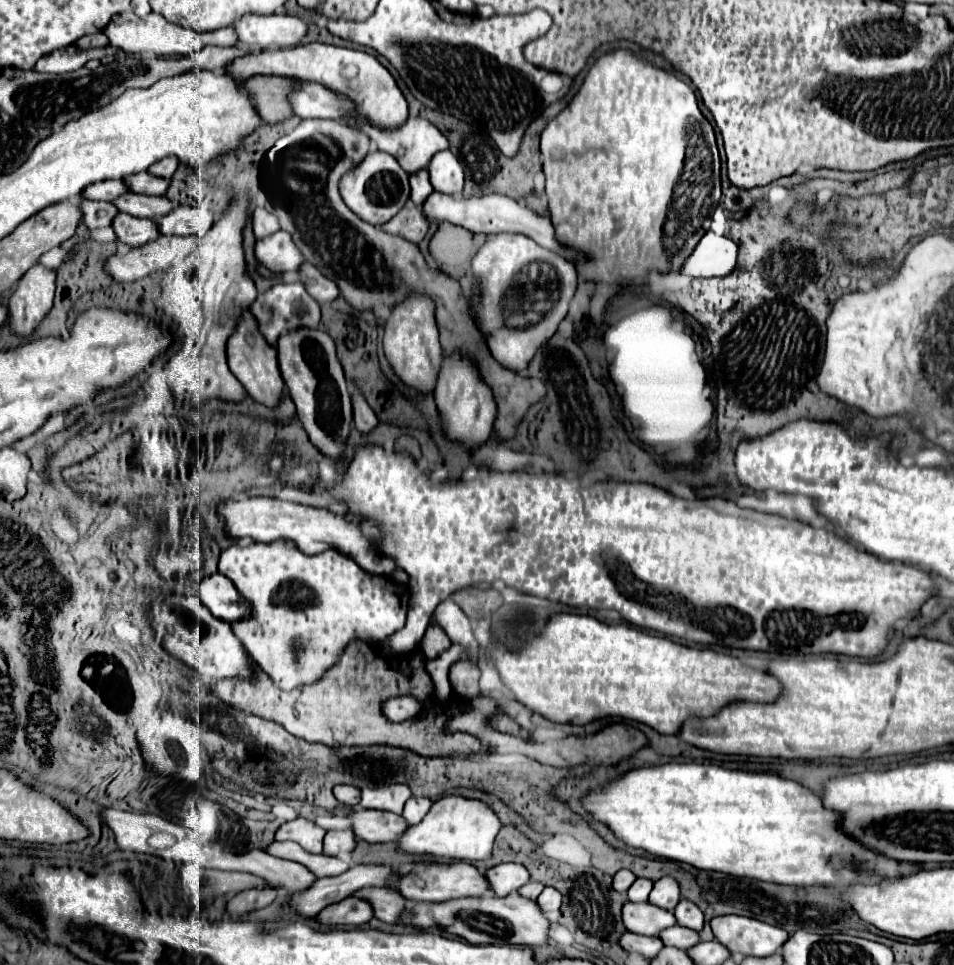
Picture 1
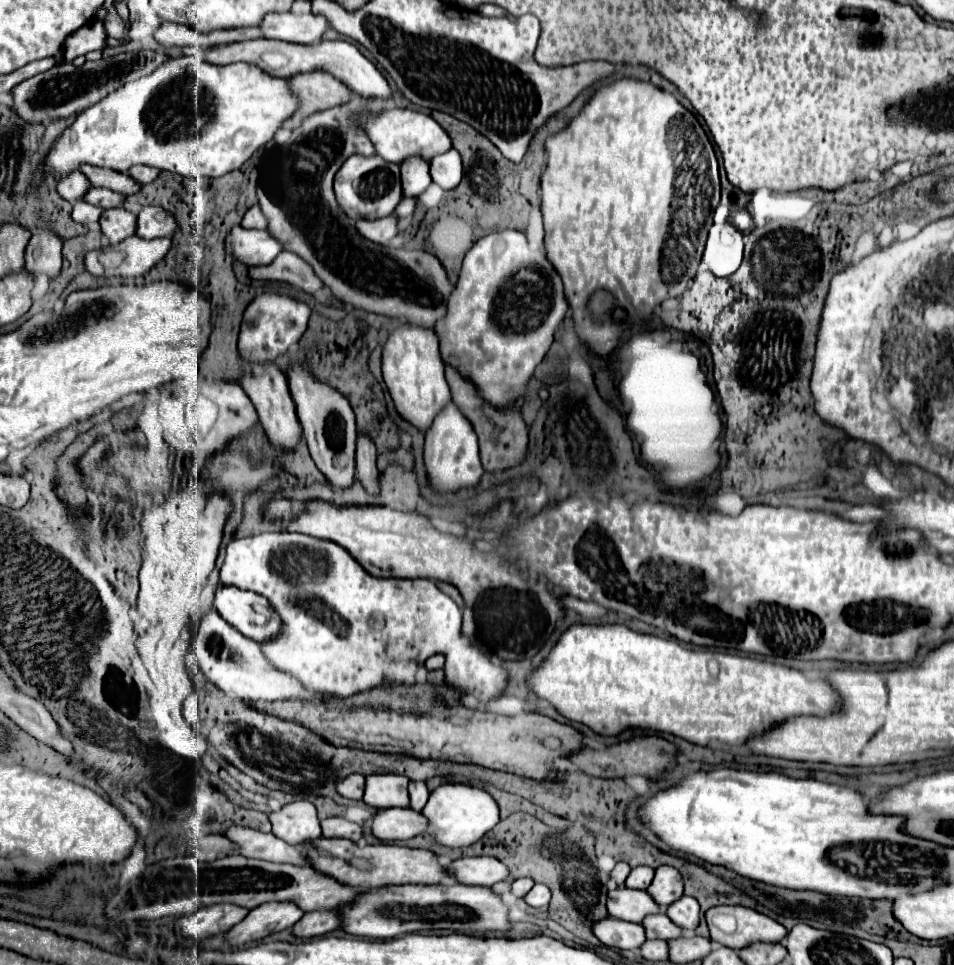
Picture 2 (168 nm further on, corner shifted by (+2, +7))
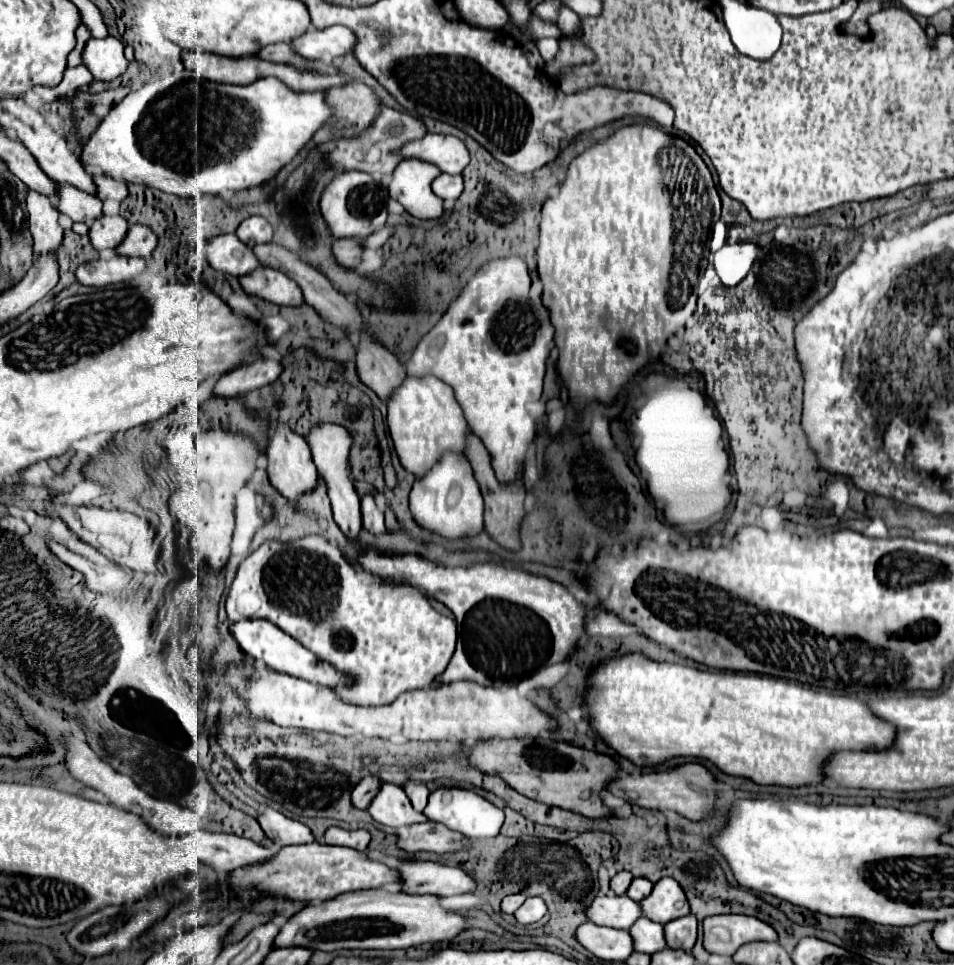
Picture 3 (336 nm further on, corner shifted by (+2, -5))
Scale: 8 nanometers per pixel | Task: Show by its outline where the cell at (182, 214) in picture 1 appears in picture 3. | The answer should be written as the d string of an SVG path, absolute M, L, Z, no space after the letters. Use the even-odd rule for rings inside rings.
M134 224L128 230L128 236L124 238L124 242L120 244L120 248L116 248L118 254L122 256L142 256L148 258L152 256L154 248L156 248L156 234L150 226L146 224Z

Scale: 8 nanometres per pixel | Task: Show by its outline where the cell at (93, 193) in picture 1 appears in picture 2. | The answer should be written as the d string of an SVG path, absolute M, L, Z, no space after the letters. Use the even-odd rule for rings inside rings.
M72 172L72 176L64 176L64 180L60 180L60 184L56 184L58 194L68 202L82 198L88 192L88 188L90 188L90 182L80 172Z

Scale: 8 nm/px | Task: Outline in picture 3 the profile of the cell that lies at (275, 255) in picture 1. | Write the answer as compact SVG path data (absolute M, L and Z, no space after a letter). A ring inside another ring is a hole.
M236 234L214 236L206 244L206 258L212 268L230 276L246 276L262 268L256 254Z

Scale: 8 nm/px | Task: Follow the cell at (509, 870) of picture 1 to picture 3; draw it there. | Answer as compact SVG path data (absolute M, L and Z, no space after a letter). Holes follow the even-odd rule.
M410 862L400 868L404 890L416 894L456 896L476 890L476 880L460 868L440 866L434 862Z

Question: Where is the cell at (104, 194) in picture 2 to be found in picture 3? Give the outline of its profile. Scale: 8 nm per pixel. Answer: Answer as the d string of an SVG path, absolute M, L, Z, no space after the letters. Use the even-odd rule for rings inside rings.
M70 184L60 186L60 202L58 212L72 218L72 222L84 222L92 224L92 220L102 216L102 200L98 200L92 194L80 192L78 188L72 188Z

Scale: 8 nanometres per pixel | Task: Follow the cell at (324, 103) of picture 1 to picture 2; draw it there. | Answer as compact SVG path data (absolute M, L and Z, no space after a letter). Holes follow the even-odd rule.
M392 108L392 110L386 110L380 116L366 114L362 118L362 124L364 124L376 152L388 162L400 164L408 156L422 156L426 160L432 160L432 156L444 154L444 152L448 152L452 148L452 140L448 138L444 128L436 120L432 120L430 116L420 114L420 112Z

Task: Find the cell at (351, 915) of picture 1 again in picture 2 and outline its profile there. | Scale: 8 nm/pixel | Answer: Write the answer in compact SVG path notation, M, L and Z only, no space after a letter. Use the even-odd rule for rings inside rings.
M330 910L306 912L292 926L292 934L296 938L316 938L316 936L324 936L324 934L336 930L338 926L340 926L340 920L338 920L336 912L330 912Z

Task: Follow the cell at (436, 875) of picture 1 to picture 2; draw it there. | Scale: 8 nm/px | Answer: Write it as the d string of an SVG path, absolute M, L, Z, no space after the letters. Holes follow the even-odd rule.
M320 838L310 842L308 850L308 864L314 866L318 872L340 880L340 884L348 884L352 888L380 888L388 884L438 884L448 882L448 874L444 866L436 862L436 856L428 850L412 850L392 844L378 844L378 846L364 846L360 848L352 840L344 838Z

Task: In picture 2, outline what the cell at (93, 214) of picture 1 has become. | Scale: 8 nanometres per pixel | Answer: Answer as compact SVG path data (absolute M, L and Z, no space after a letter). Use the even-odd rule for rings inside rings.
M80 200L80 202L76 202L76 204L74 204L72 218L74 218L76 222L80 222L80 224L88 224L88 222L98 222L100 214L102 214L102 210L100 210L100 208L96 208L96 206L86 204L84 200Z

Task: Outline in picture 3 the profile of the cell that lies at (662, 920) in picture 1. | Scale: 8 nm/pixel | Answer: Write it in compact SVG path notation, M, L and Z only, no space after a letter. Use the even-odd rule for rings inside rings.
M596 896L592 906L588 906L590 922L598 926L630 930L632 924L642 916L638 902L624 896Z

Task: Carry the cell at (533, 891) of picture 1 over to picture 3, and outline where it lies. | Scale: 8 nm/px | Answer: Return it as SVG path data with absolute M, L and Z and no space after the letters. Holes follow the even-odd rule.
M512 894L512 896L506 896L506 898L502 900L502 912L514 914L514 912L524 904L524 900L526 900L524 894Z

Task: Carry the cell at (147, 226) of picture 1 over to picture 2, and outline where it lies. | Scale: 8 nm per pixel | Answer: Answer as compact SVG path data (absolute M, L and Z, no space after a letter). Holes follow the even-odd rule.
M110 208L100 216L100 230L110 244L118 244L136 232L136 214L126 208Z

